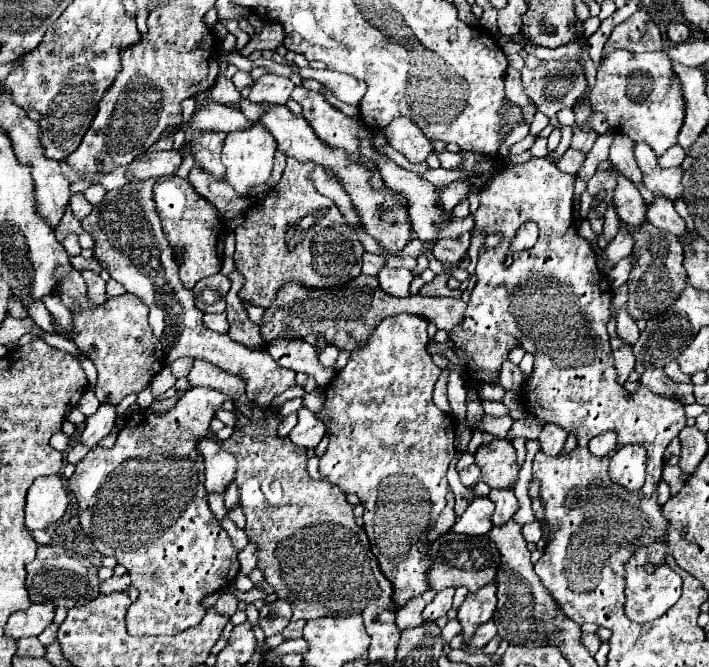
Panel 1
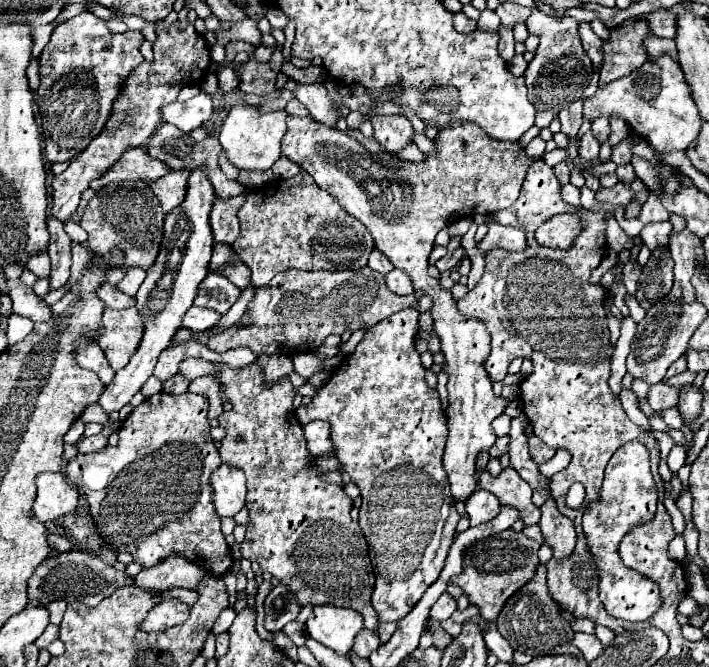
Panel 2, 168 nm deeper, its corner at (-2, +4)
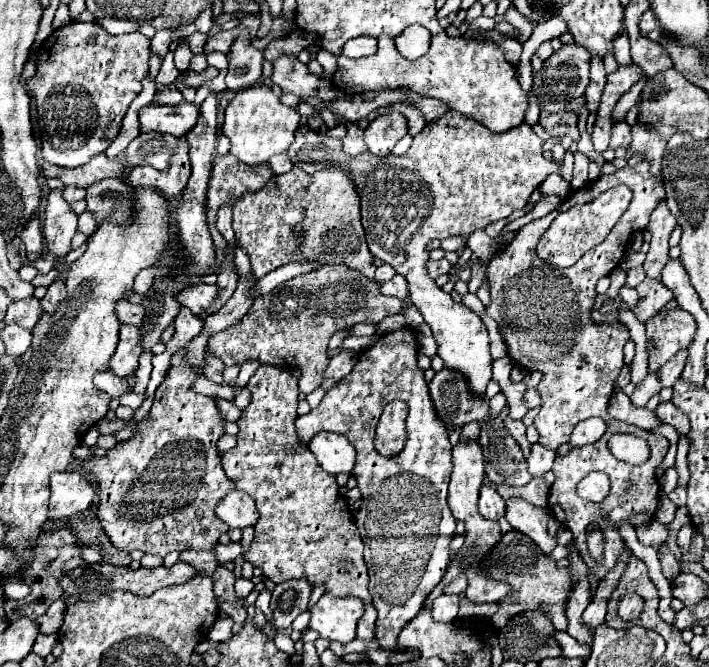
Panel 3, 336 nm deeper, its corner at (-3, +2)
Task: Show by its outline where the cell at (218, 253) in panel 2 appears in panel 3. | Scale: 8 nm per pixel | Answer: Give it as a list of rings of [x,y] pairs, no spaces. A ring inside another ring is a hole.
[[[216,156],[214,168],[208,184],[208,226],[213,243],[218,250],[224,250],[226,241],[214,226],[216,212],[226,202],[236,202],[244,192],[256,192],[266,186],[266,182],[272,178],[272,170],[268,164],[262,166],[248,166],[236,156]]]

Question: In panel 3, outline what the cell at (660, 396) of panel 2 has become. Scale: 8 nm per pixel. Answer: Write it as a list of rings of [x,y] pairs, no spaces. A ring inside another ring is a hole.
[[[662,402],[656,410],[656,416],[666,422],[672,424],[680,434],[688,434],[690,432],[690,422],[688,416],[684,416],[684,412],[680,412],[680,408],[676,408],[672,402]]]

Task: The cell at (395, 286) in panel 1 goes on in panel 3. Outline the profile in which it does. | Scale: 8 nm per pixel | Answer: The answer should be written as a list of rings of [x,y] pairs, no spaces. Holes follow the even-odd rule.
[[[396,274],[392,280],[388,280],[380,286],[380,292],[384,292],[386,296],[396,296],[396,298],[404,300],[408,296],[408,282],[404,280],[404,276]]]

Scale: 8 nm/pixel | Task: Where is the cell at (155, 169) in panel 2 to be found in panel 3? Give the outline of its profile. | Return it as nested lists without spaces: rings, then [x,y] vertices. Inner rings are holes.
[[[100,152],[100,156],[94,156],[88,164],[82,164],[80,168],[60,168],[44,162],[42,172],[46,178],[60,178],[66,186],[88,188],[104,178],[124,178],[128,174],[128,168],[124,168],[120,156],[110,160],[104,152]]]

